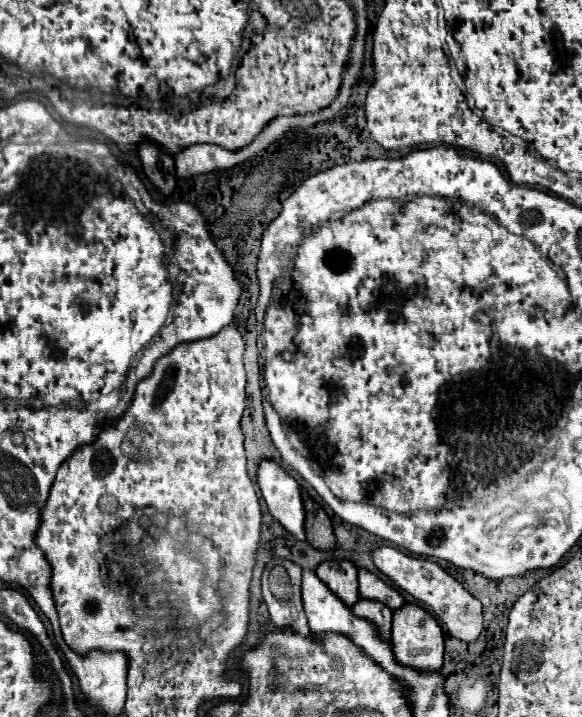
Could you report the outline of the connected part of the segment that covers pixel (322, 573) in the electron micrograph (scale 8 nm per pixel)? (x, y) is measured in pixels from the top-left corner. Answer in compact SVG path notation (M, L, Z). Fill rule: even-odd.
M326 561L320 563L316 569L316 575L340 597L344 599L344 603L348 603L348 607L352 607L352 603L356 603L358 599L358 577L356 577L356 565L352 561Z

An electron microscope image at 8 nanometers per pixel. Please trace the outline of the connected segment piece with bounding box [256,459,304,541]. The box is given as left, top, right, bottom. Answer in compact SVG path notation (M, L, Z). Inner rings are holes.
M274 459L258 463L256 481L262 497L276 521L280 521L296 539L304 539L304 505L296 479Z

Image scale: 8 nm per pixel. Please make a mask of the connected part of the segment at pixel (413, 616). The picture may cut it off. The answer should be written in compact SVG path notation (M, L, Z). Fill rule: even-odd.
M406 603L400 609L394 611L392 619L392 643L396 647L396 659L404 665L412 665L422 671L434 671L442 667L442 657L444 657L444 633L438 621L424 611L420 605Z

